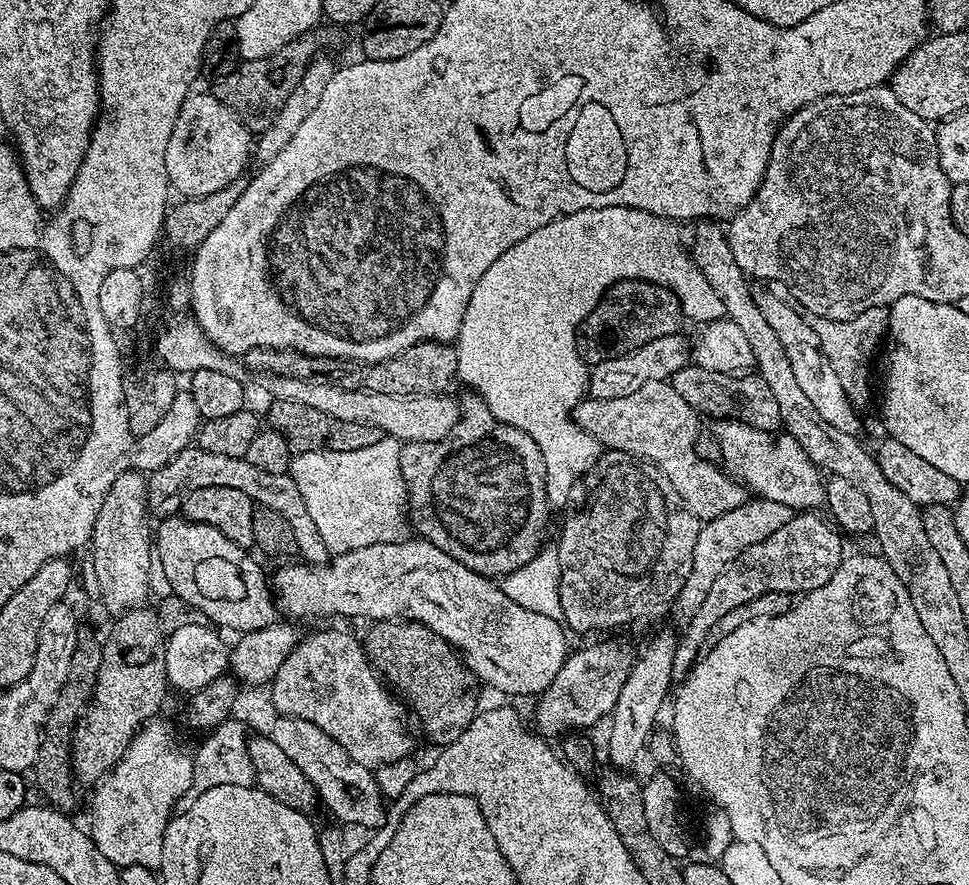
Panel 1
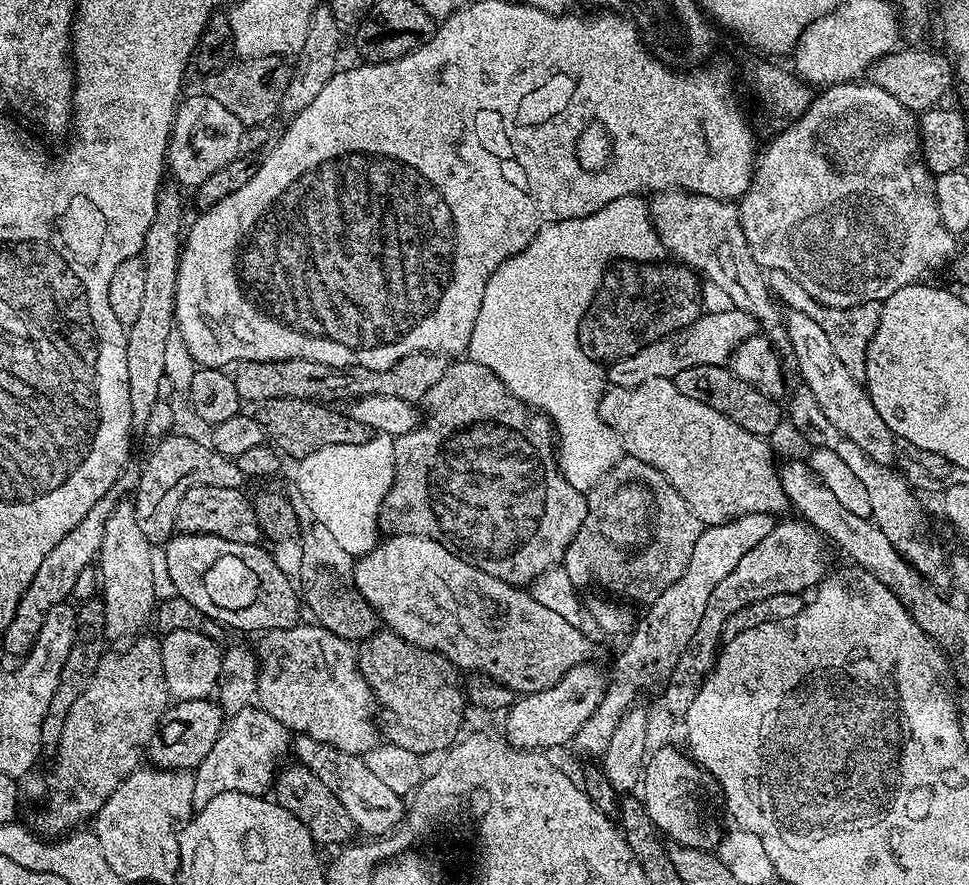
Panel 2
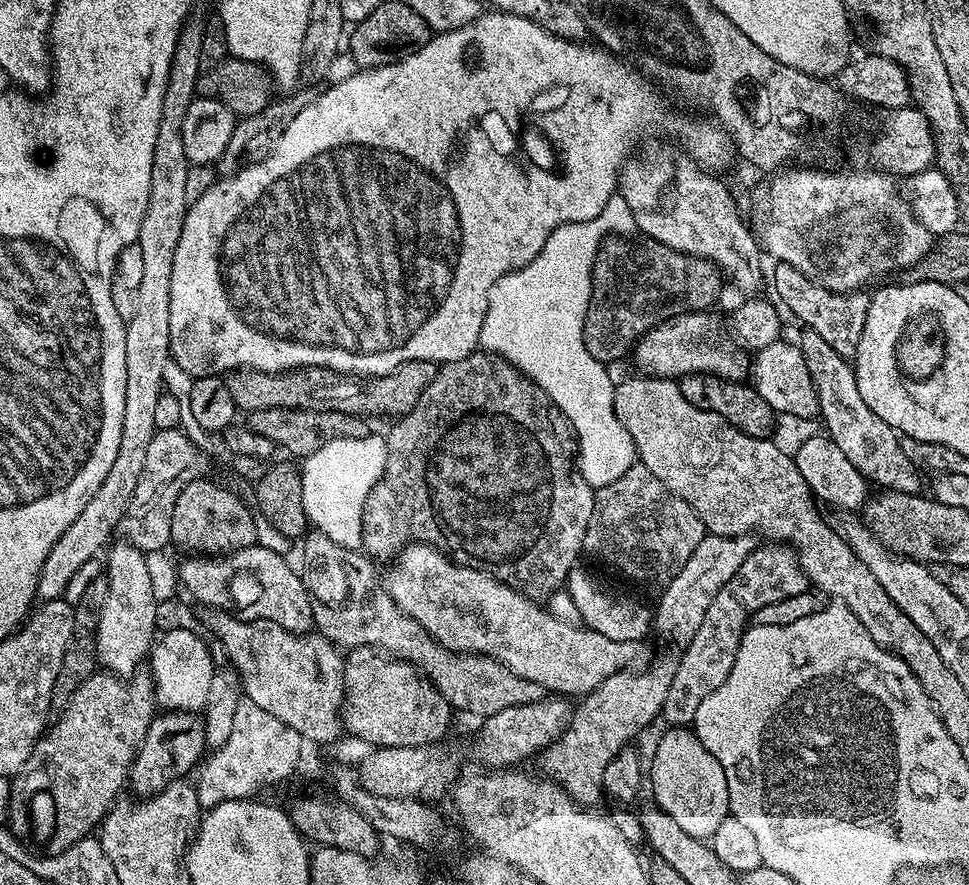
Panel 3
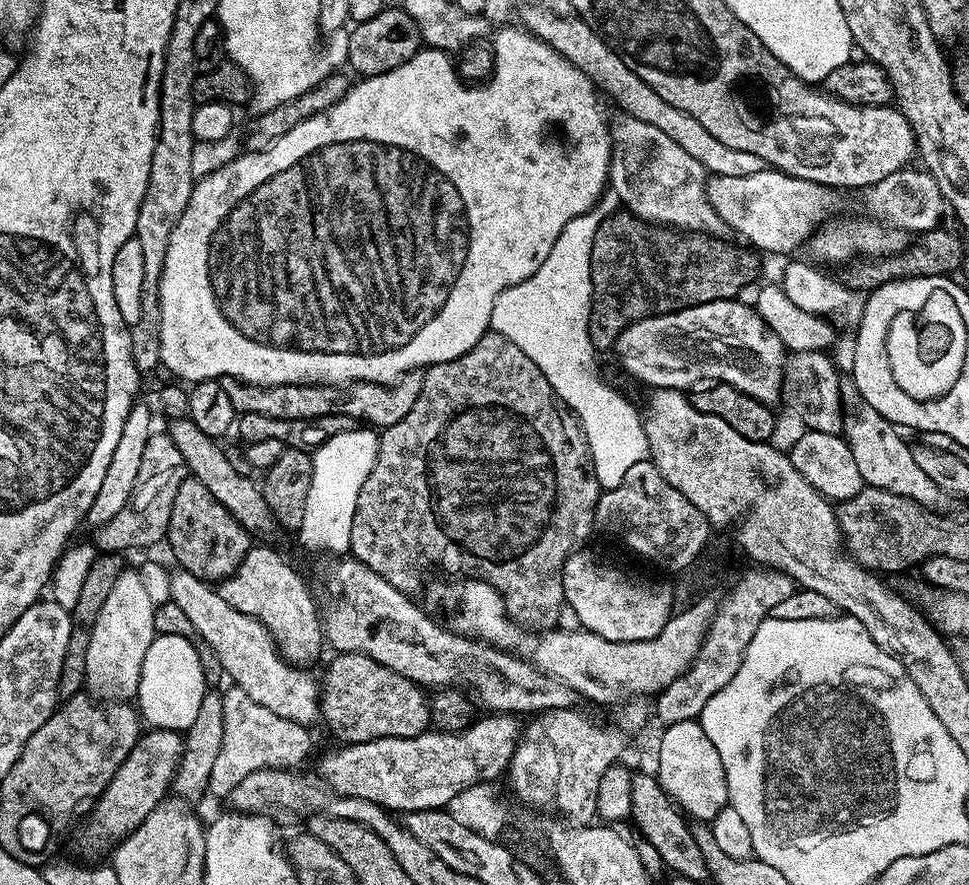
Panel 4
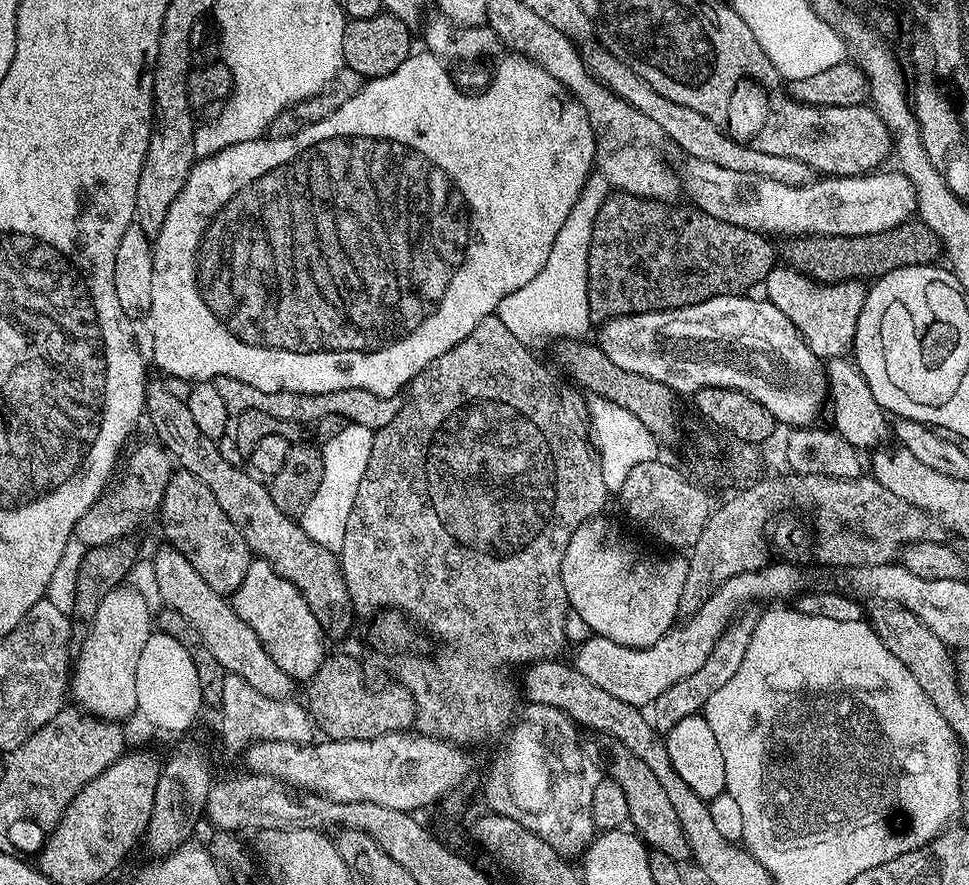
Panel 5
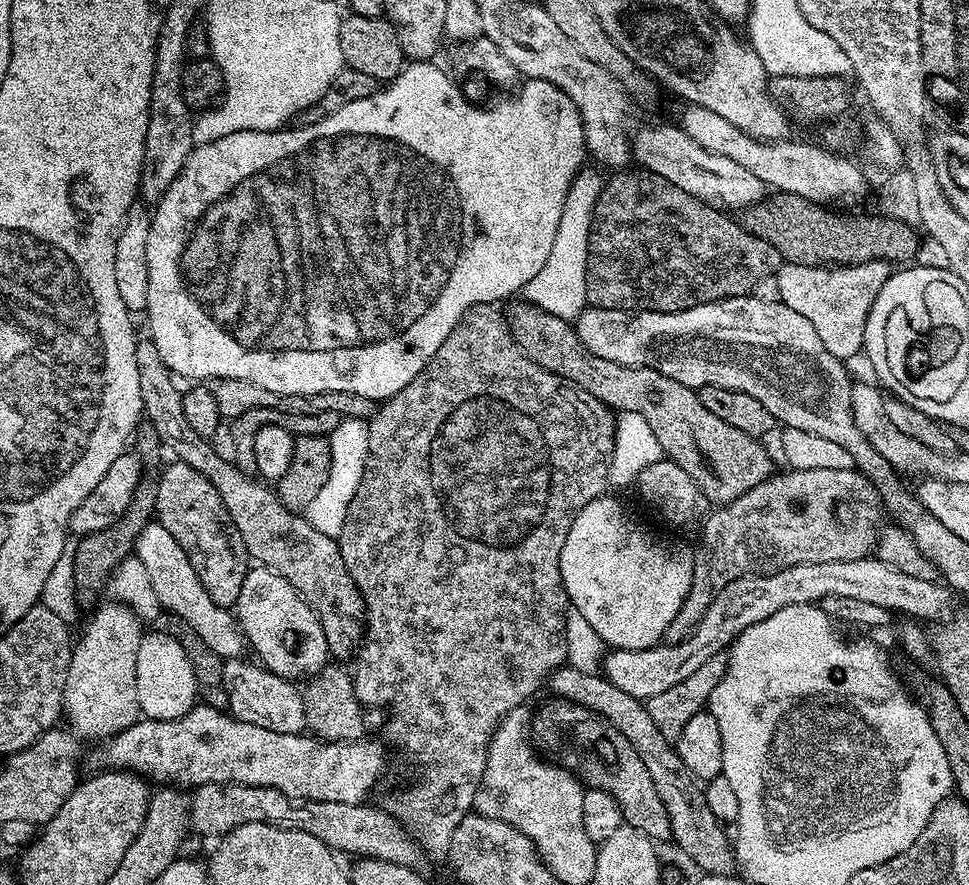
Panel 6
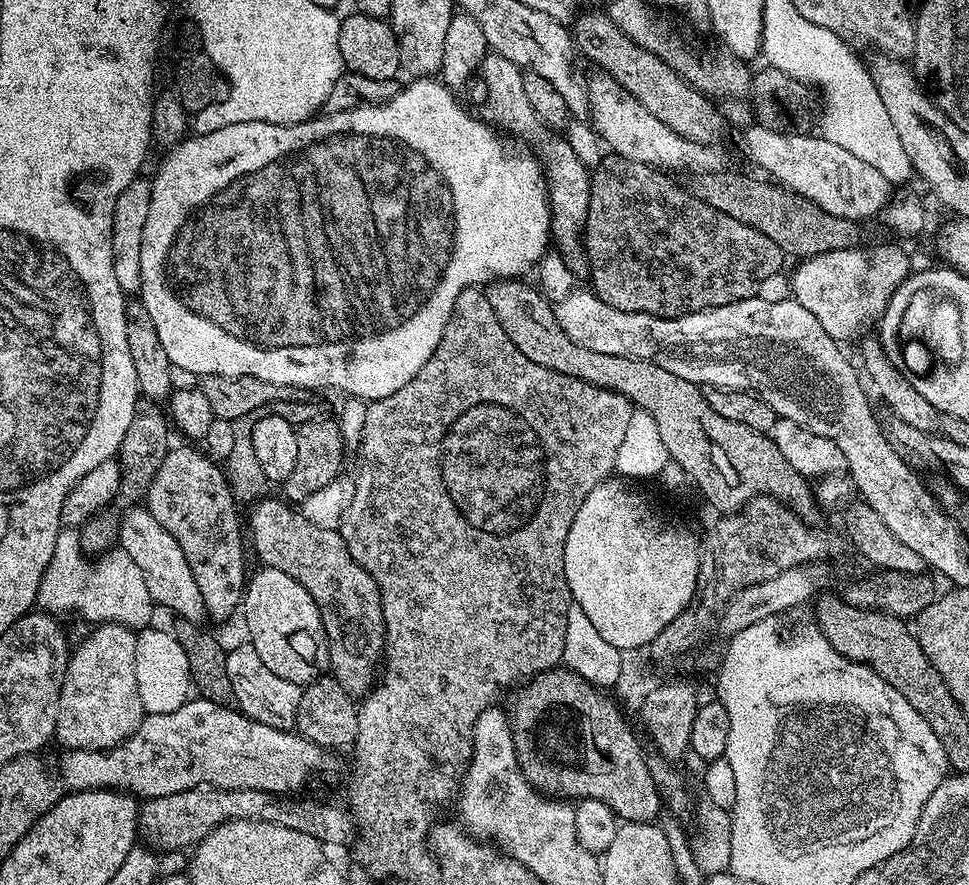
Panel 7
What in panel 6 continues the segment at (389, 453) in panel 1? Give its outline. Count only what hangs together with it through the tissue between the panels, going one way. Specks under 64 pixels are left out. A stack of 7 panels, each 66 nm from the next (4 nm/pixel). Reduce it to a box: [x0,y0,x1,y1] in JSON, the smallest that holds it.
[306,418,368,538]

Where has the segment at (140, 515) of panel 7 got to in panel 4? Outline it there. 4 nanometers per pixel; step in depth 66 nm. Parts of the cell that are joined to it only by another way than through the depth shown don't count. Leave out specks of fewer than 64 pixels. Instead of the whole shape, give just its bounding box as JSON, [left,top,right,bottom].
[170,570,321,726]

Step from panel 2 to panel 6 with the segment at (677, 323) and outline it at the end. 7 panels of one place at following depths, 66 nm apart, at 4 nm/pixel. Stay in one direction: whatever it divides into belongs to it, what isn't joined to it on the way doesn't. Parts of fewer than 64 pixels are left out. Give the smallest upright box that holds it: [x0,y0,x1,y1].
[586,171,782,312]

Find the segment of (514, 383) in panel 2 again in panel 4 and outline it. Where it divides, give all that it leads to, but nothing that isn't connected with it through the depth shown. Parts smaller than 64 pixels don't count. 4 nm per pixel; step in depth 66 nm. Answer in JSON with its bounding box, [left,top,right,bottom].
[491,190,649,489]

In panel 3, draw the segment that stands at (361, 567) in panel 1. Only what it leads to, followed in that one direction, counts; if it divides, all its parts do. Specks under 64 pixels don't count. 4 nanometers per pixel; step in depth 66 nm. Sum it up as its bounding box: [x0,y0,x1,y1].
[382,544,640,693]

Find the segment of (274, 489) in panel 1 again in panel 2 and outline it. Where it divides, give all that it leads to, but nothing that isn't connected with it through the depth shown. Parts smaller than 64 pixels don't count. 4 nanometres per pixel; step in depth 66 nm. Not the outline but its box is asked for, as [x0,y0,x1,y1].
[134,434,378,642]

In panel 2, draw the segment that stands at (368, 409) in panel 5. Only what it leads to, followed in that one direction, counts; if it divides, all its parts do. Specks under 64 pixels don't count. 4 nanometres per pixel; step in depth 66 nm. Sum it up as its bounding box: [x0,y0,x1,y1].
[231,352,449,404]

